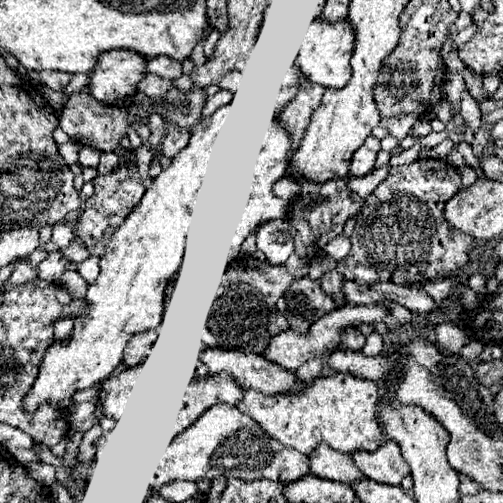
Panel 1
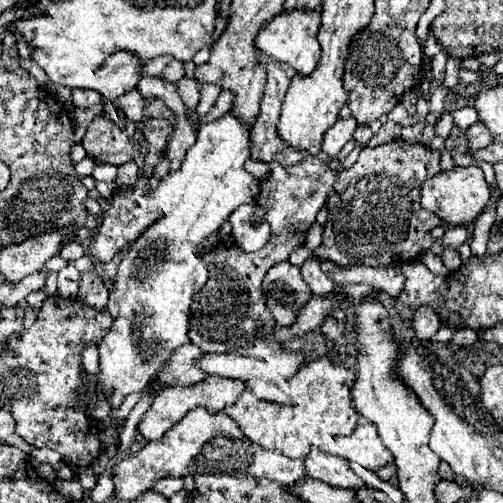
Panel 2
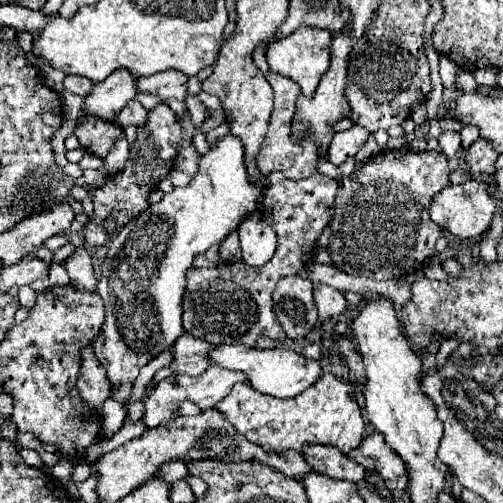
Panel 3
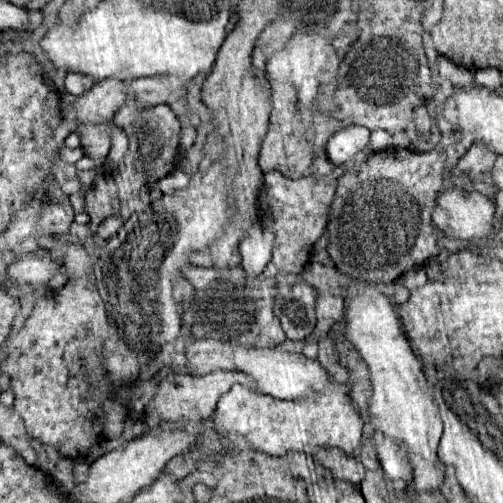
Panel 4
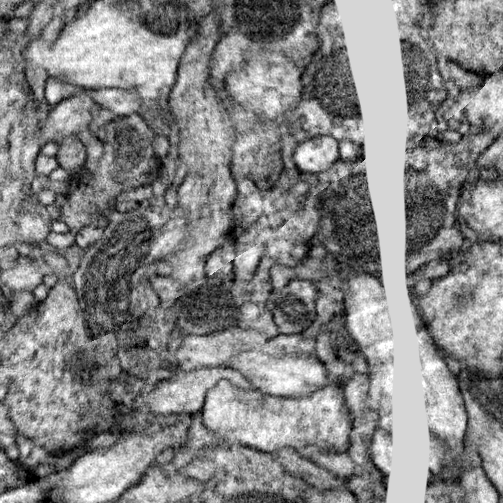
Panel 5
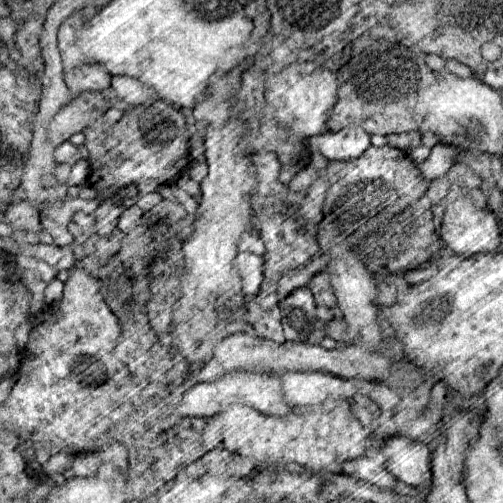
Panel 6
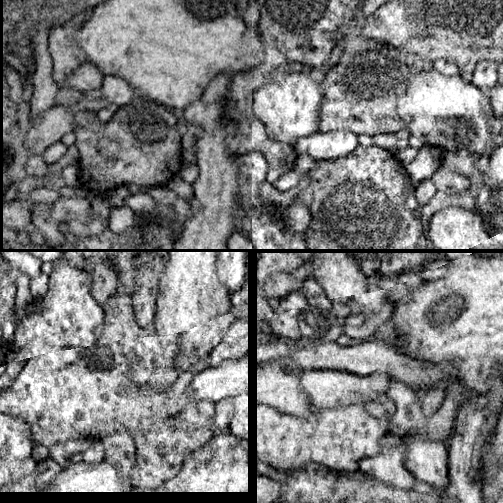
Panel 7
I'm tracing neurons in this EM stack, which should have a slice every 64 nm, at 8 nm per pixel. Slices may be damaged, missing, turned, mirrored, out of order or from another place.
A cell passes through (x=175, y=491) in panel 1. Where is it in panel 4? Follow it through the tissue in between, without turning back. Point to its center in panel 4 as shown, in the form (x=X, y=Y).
(x=180, y=466)

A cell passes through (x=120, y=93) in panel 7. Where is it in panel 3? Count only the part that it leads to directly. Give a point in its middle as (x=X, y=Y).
(x=170, y=85)

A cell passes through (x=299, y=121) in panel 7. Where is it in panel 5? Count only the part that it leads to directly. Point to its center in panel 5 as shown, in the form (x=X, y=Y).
(x=270, y=85)

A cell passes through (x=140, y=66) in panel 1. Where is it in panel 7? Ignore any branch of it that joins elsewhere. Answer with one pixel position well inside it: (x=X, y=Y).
(x=49, y=127)

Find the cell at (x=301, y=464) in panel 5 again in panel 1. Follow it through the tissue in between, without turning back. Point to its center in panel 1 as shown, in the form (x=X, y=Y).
(x=226, y=443)

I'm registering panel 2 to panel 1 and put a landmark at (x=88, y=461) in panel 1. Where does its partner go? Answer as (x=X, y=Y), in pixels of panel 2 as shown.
(x=119, y=482)

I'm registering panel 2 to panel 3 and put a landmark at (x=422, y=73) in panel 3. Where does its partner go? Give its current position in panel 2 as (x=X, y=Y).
(x=414, y=62)

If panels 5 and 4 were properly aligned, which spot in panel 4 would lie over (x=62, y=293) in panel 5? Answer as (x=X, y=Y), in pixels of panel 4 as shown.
(x=80, y=284)

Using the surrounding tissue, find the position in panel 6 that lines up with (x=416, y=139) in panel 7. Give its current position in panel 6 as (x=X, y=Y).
(x=428, y=139)

